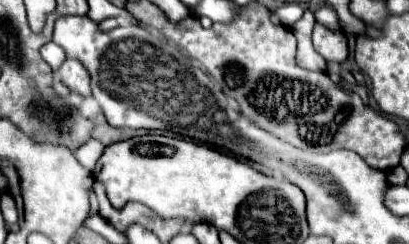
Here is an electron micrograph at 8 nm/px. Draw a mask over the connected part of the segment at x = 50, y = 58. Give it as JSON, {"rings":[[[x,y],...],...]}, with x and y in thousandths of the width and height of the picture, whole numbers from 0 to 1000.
{"rings":[[[120,168],[120,176],[110,176],[110,184],[100,193],[100,234],[125,266],[125,283],[139,283],[139,275],[159,250],[154,201],[149,201],[144,184],[134,184],[130,168]]]}

